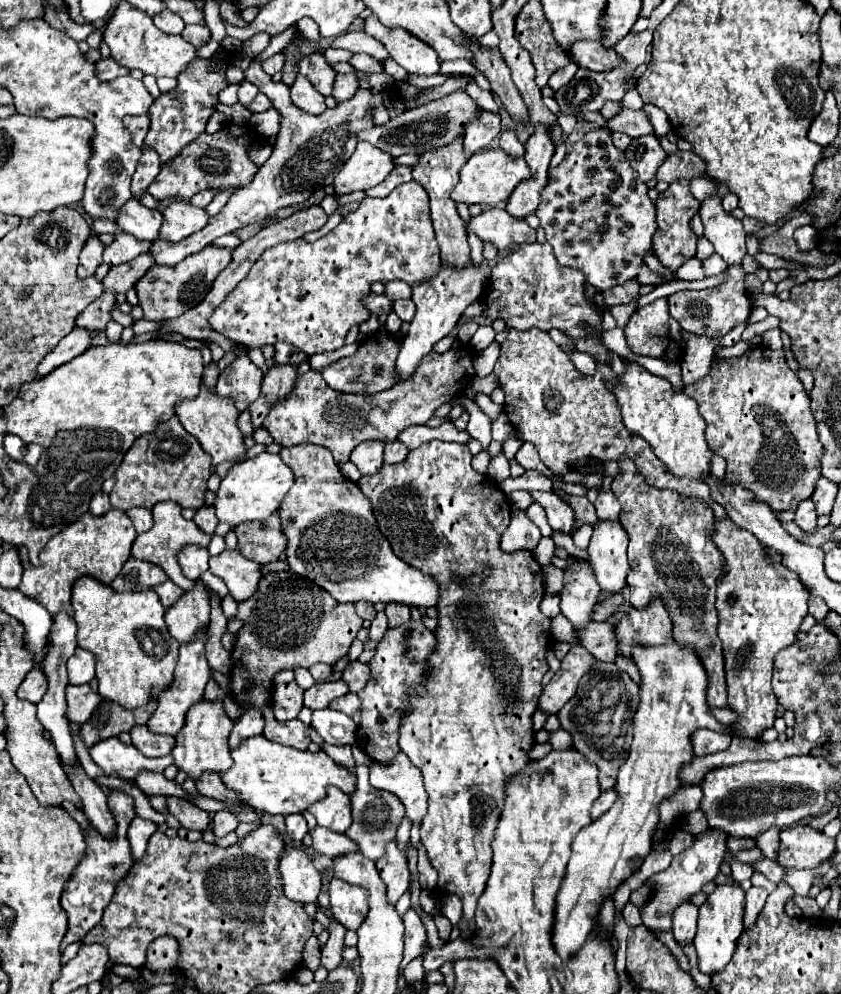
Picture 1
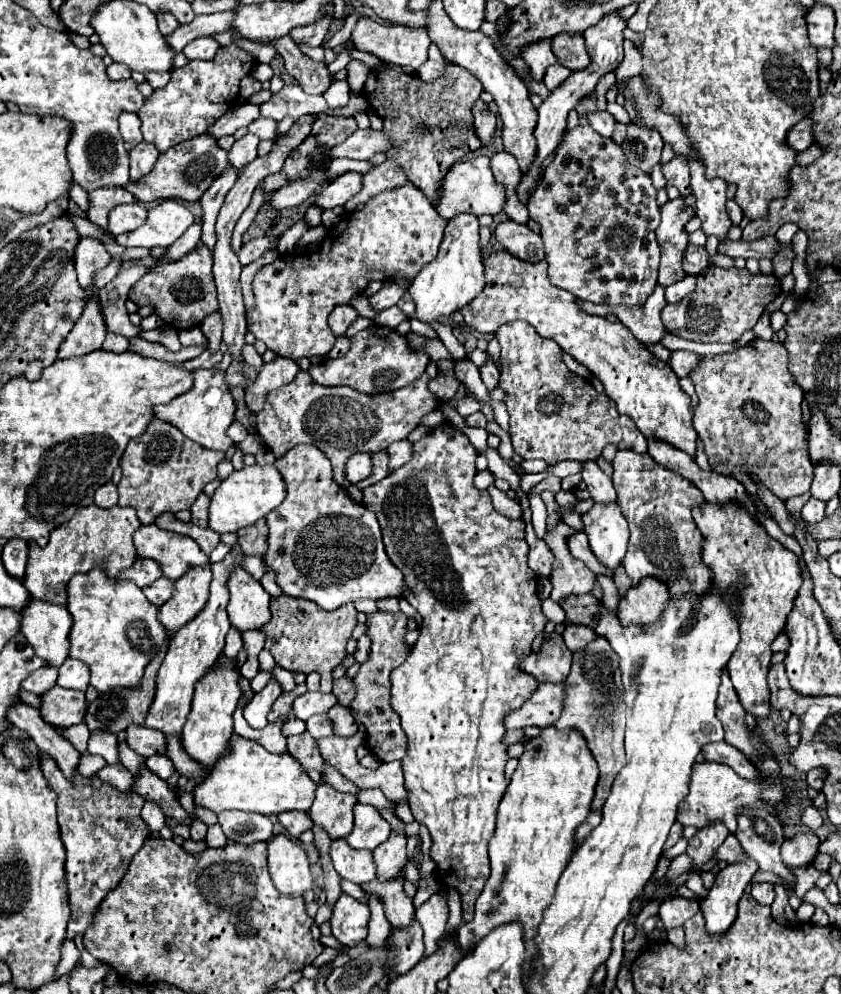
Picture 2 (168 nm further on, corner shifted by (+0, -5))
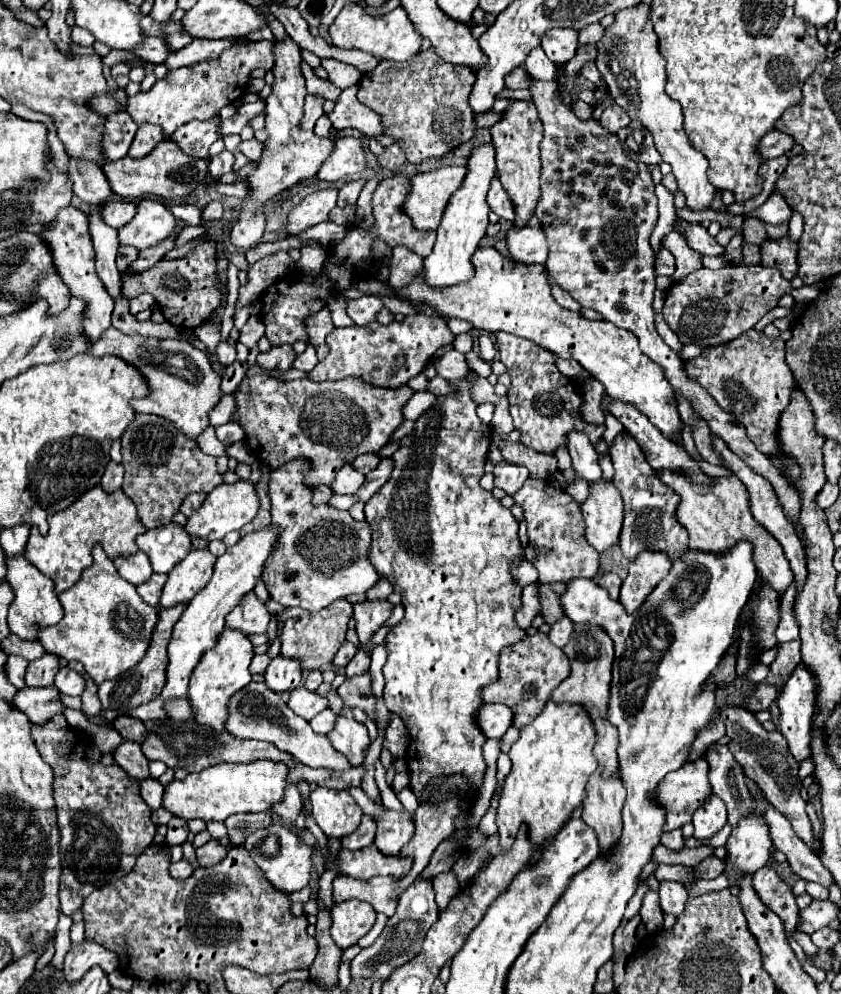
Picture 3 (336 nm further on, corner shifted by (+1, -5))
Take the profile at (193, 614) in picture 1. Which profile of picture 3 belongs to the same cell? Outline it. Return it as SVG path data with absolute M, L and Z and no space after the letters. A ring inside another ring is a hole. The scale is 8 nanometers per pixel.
M193 549L169 573L159 607L169 609L175 605L187 605L211 581L213 565L215 565L215 557L207 549L203 551Z

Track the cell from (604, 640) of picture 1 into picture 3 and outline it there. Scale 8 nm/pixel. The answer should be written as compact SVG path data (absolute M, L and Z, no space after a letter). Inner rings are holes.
M563 617L563 621L557 621L555 625L551 625L551 641L559 647L565 647L571 639L571 633L573 633L573 621L569 617Z

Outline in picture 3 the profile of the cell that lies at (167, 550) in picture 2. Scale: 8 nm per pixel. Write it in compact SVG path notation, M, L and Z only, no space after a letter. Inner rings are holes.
M177 523L145 531L137 537L137 547L147 553L155 573L169 573L193 549L189 535Z

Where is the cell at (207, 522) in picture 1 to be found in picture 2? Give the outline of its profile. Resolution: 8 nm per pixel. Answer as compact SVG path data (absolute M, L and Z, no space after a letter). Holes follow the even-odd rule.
M200 493L200 497L192 503L190 513L192 513L192 523L198 527L208 527L208 505L210 497L206 493Z

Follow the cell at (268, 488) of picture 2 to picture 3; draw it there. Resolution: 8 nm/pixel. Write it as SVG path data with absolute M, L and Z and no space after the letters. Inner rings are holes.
M239 479L235 483L223 483L217 485L207 499L203 501L203 505L187 519L185 531L189 535L203 535L209 541L213 539L223 539L229 531L239 531L243 525L247 525L249 521L253 521L253 517L257 515L259 509L259 495L255 491L255 483L249 479Z

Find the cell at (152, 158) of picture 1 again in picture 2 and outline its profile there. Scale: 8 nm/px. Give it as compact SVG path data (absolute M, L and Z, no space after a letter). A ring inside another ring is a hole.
M142 141L140 145L136 145L130 151L130 179L136 181L136 179L148 175L150 169L152 169L152 165L156 163L158 155L160 153L158 153L158 149L152 143Z

